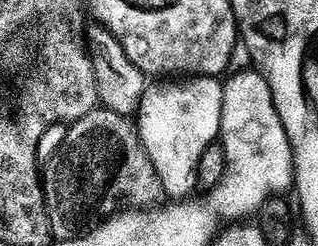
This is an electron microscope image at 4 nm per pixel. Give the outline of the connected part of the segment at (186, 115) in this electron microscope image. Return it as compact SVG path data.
M202 76L194 77L183 86L175 86L163 91L157 98L157 104L149 114L142 116L139 124L139 138L143 141L155 162L156 172L163 178L165 196L173 202L184 201L194 188L198 187L199 180L197 169L207 151L216 143L214 142L218 134L222 133L223 124L223 104L224 104L224 85L220 79L205 78Z

